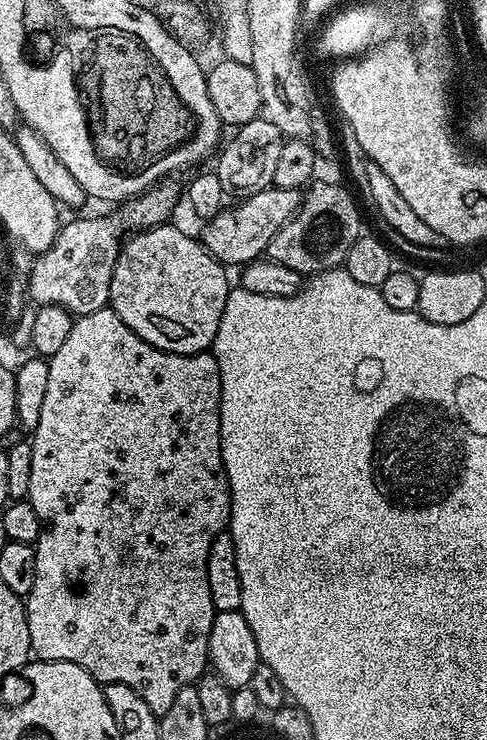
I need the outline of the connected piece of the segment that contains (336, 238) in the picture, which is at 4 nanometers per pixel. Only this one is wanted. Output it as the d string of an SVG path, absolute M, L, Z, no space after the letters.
M316 182L303 193L300 208L290 222L270 238L266 256L301 274L328 272L343 265L350 246L354 246L361 234L360 208L355 198L340 184Z

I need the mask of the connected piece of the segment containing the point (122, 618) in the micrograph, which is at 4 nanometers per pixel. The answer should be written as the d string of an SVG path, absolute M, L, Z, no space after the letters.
M105 306L85 316L75 317L72 329L58 354L48 360L50 379L46 382L46 399L42 401L42 414L30 437L30 490L27 499L40 519L40 537L34 545L34 590L26 598L28 629L32 652L40 660L61 660L82 666L96 683L130 686L146 706L157 714L170 710L178 690L195 685L205 675L208 663L210 626L217 610L210 598L210 582L206 562L214 538L228 527L232 499L220 449L220 371L211 351L183 356L163 352L150 342L138 338L112 307Z

